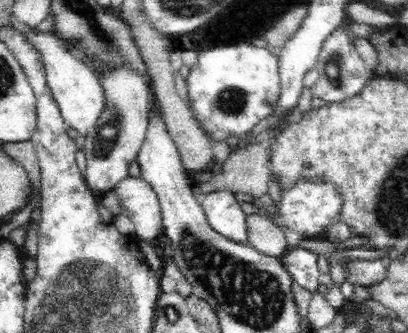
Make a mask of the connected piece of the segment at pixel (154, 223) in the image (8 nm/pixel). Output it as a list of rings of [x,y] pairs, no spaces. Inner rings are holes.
[[[126,177],[115,185],[122,213],[133,223],[138,238],[153,240],[163,233],[160,202],[153,187],[140,177]]]

